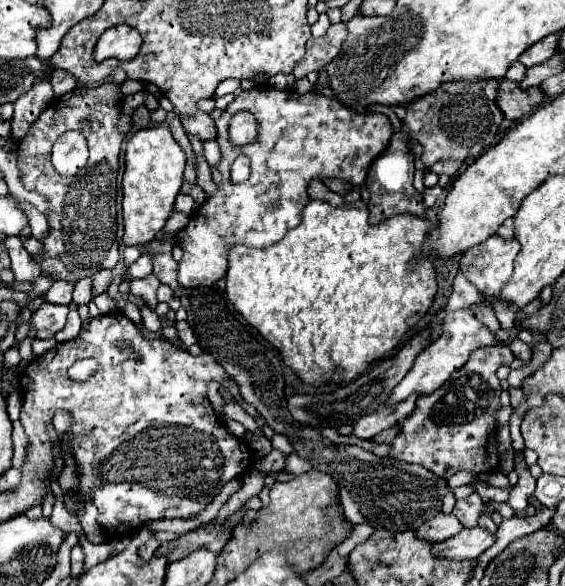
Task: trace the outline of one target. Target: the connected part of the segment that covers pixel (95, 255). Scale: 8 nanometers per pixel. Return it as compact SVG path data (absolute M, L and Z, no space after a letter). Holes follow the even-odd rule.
M101 84L95 88L75 88L69 100L55 100L29 128L27 136L17 142L17 168L21 182L25 190L39 192L49 200L49 230L47 236L41 240L43 250L33 256L33 260L39 264L43 276L51 276L57 280L65 280L69 284L77 284L81 278L93 276L95 272L103 268L115 268L119 262L119 244L115 238L117 222L115 222L115 196L117 196L117 170L119 170L119 150L125 136L117 132L117 116L123 106L123 96L119 98L119 88L113 84ZM65 130L79 130L87 138L89 146L89 162L85 166L85 172L79 172L75 176L61 176L53 164L51 164L51 146L53 142L65 132Z

